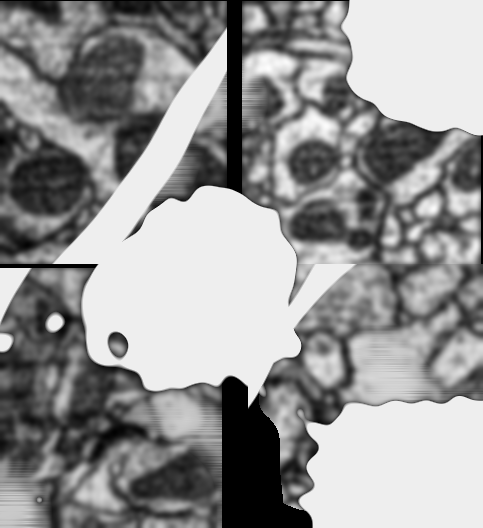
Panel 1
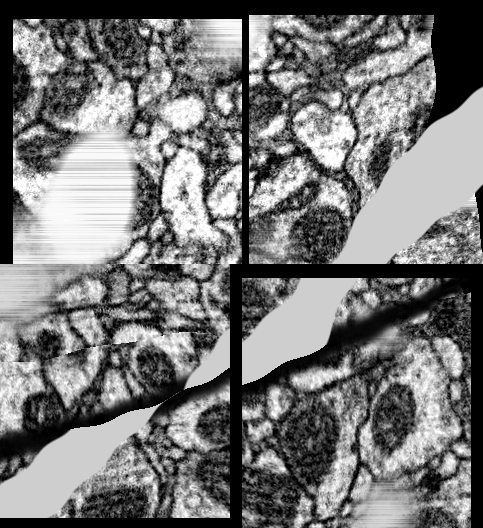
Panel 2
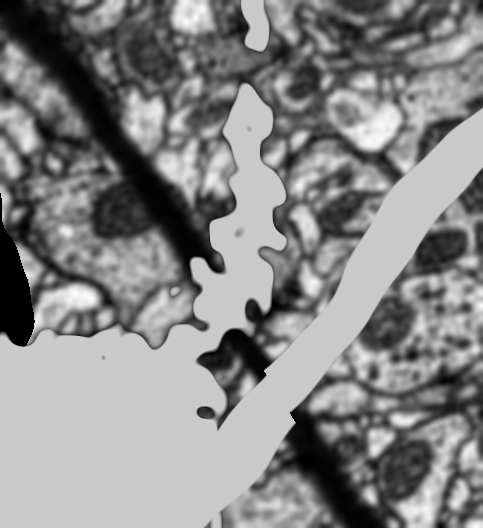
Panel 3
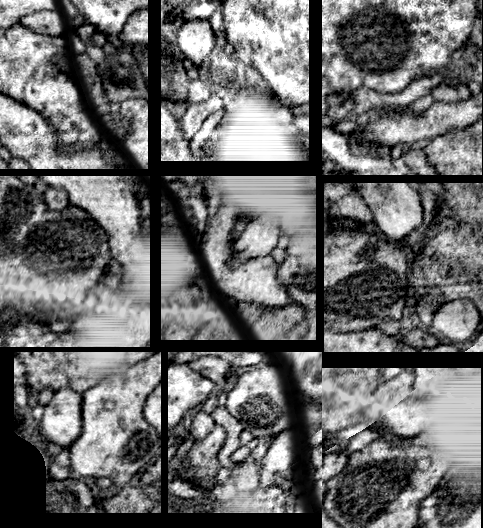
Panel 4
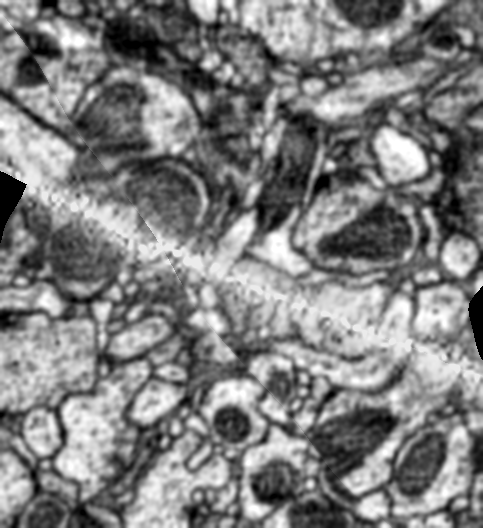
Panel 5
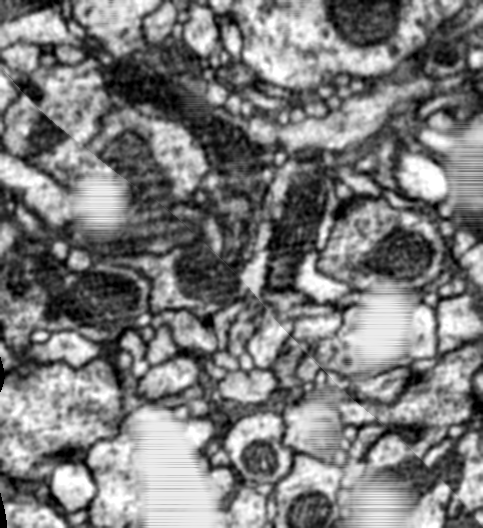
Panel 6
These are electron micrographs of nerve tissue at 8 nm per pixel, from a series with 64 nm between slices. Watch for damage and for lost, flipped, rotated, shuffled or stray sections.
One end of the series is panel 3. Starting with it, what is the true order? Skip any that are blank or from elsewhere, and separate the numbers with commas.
3, 2, 4, 1, 5, 6

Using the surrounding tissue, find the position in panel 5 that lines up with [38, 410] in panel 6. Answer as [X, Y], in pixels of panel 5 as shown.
[14, 355]

